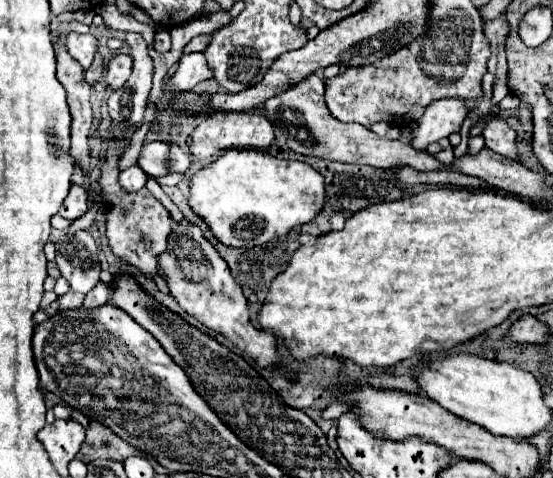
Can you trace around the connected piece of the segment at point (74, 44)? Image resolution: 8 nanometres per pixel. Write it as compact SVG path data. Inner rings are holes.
M73 32L65 38L65 44L67 44L69 54L79 60L83 70L87 70L91 66L93 56L97 54L97 48L99 48L99 42L93 34L75 34Z

